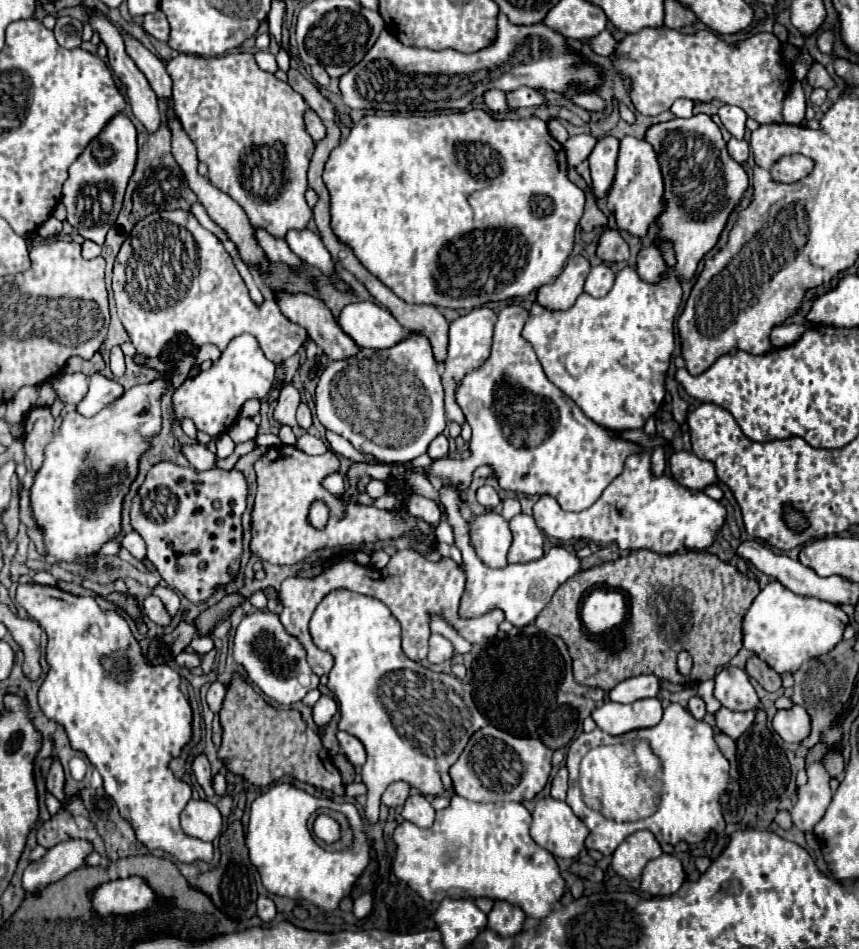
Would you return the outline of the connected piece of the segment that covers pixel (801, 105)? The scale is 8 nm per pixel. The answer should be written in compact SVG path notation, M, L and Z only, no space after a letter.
M795 81L795 85L791 87L787 99L785 99L785 107L783 107L783 119L789 125L799 125L805 119L805 95L803 95L803 87L799 81Z

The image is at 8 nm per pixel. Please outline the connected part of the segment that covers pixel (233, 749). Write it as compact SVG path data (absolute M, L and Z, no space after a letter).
M239 673L233 675L227 687L219 719L223 727L219 757L231 773L243 775L249 783L257 787L265 787L285 775L291 775L317 789L343 795L345 787L337 767L333 765L329 753L323 749L319 735L307 727L301 713L293 709L279 711L271 707Z

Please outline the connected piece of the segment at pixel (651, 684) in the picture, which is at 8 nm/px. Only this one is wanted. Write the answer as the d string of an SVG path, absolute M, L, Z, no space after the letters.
M637 675L637 677L617 683L607 693L607 697L609 701L617 701L617 703L633 703L637 699L655 697L659 691L659 683L661 681L655 675Z

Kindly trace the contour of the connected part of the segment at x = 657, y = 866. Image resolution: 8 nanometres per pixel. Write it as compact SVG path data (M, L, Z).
M661 855L647 863L641 877L641 891L655 897L669 897L683 885L685 873L681 861L673 855Z

